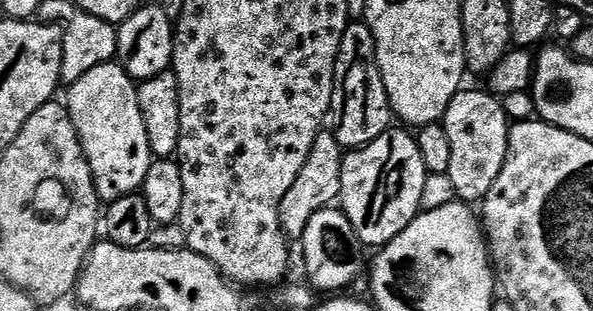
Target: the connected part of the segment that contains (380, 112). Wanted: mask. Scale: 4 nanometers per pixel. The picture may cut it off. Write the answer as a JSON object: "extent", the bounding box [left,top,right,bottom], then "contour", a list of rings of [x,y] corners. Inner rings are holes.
{"extent":[330,21,392,148],"contour":[[[351,21],[340,40],[340,52],[334,69],[334,91],[332,92],[330,114],[332,115],[332,122],[334,118],[332,132],[343,148],[366,146],[392,126],[392,111],[388,100],[388,92],[384,88],[384,80],[376,60],[376,44],[372,32],[366,27],[365,21]]]}

